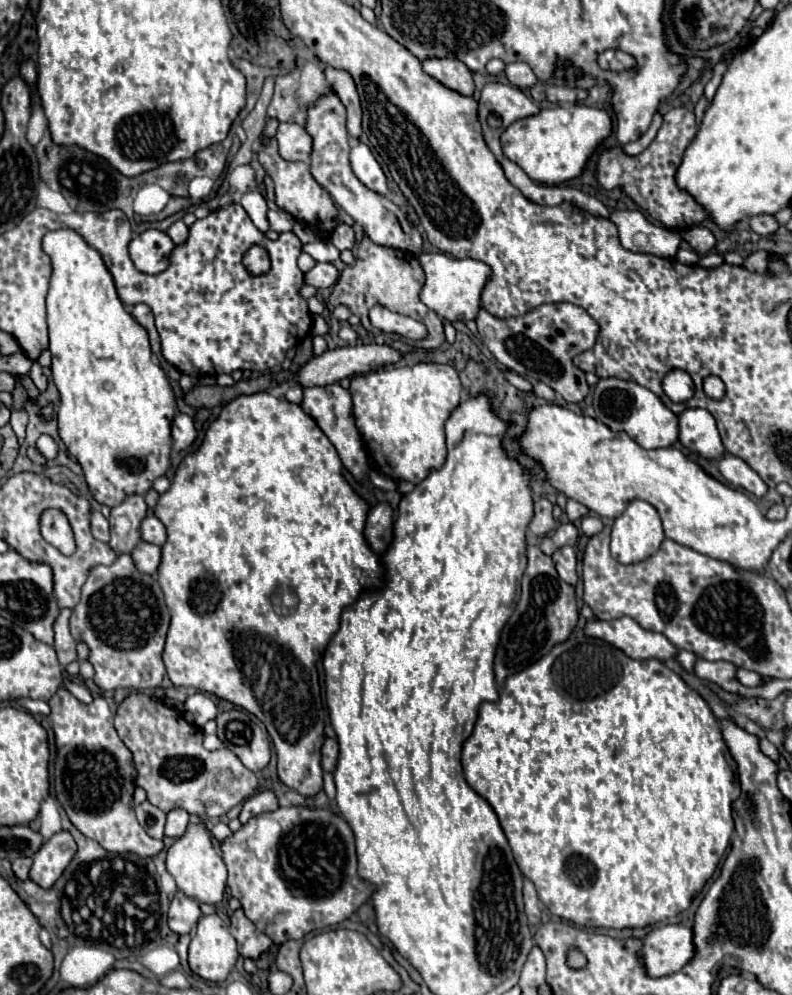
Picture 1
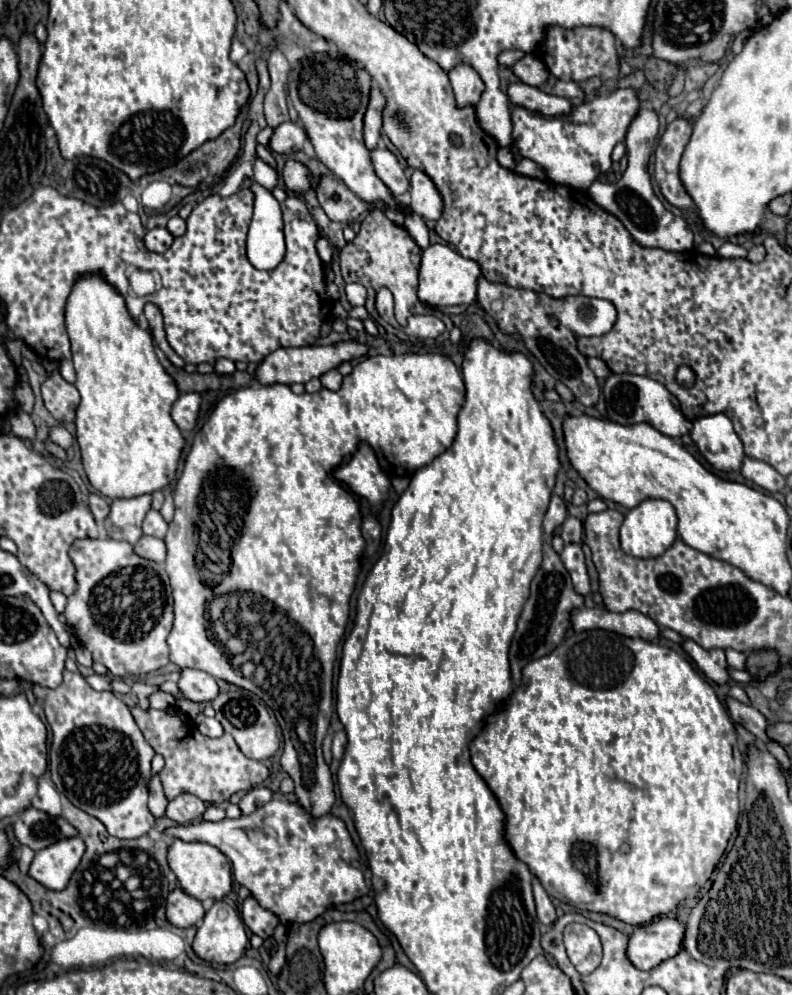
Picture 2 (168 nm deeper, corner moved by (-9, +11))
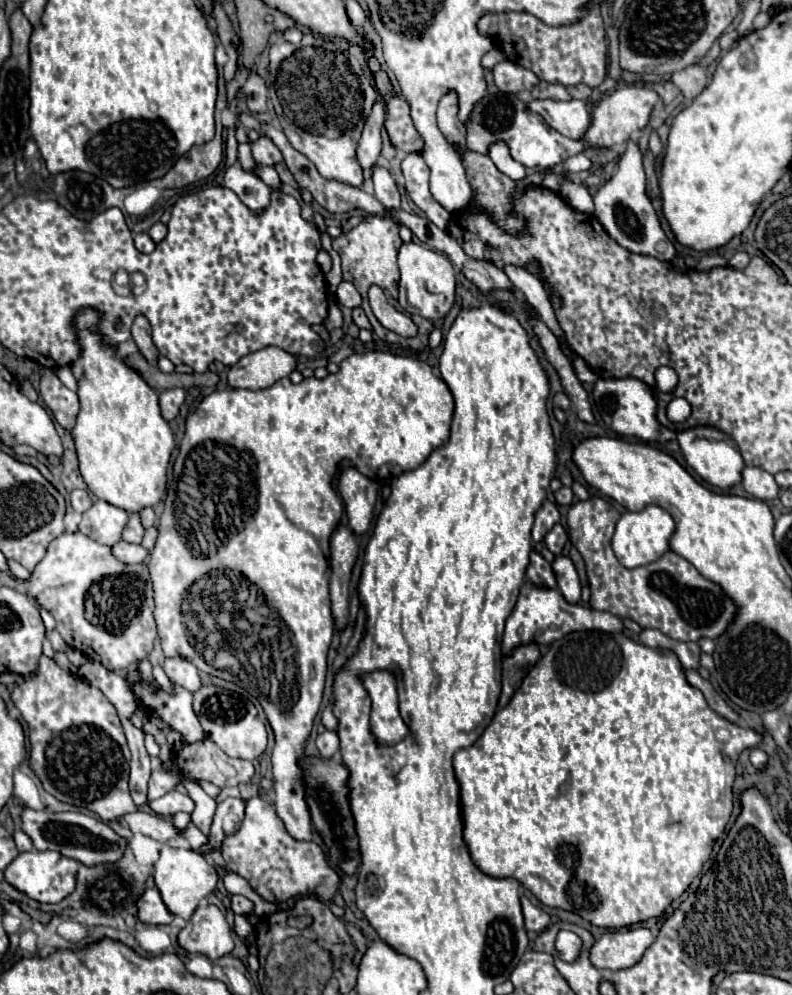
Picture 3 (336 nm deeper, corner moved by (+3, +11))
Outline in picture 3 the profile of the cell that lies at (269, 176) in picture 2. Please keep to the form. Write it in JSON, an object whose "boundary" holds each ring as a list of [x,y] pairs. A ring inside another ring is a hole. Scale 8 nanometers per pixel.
{"boundary":[[[244,142],[244,144],[238,146],[238,160],[240,160],[242,168],[248,170],[248,172],[252,172],[256,168],[256,162],[254,162],[254,158],[250,154],[250,144],[248,142]]]}

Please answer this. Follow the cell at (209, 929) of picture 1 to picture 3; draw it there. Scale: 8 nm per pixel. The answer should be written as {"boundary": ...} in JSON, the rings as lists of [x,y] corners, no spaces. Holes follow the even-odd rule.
{"boundary":[[[202,902],[188,924],[178,934],[178,944],[192,952],[204,954],[210,960],[226,956],[234,948],[232,930],[218,906]]]}

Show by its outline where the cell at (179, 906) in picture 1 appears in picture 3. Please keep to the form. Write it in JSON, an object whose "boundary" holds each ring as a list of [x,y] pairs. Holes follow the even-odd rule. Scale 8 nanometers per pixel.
{"boundary":[[[146,888],[140,894],[140,900],[136,900],[136,908],[138,920],[144,924],[170,924],[174,920],[156,888]]]}

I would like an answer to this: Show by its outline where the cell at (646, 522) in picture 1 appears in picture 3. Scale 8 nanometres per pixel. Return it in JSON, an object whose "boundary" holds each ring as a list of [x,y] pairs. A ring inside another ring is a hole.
{"boundary":[[[648,506],[642,512],[626,512],[616,524],[616,532],[612,538],[614,554],[620,560],[620,564],[626,568],[646,566],[650,562],[656,562],[664,552],[670,550],[670,538],[674,530],[676,530],[676,522],[660,506]]]}

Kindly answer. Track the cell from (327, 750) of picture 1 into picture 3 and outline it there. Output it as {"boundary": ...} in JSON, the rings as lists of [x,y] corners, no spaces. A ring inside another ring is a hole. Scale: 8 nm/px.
{"boundary":[[[330,730],[318,734],[316,746],[318,746],[318,750],[320,750],[320,754],[322,754],[324,758],[332,758],[332,756],[338,752],[338,748],[340,748],[338,734],[336,734],[336,732],[330,732]]]}

